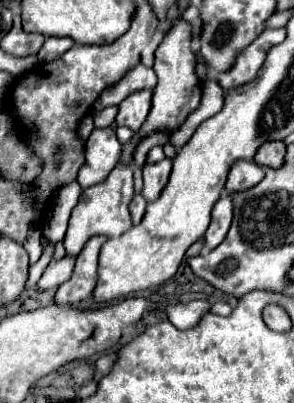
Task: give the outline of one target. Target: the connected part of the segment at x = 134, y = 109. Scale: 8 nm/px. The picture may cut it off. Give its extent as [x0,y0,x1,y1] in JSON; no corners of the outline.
[116,90,152,132]

